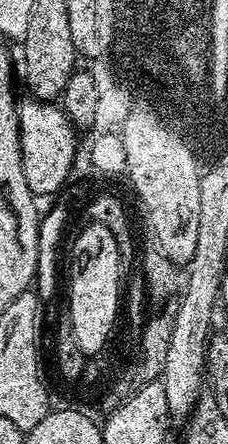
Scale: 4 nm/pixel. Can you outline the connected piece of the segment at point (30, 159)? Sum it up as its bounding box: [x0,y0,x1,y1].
[18,99,78,195]

